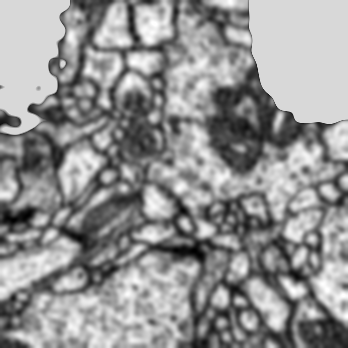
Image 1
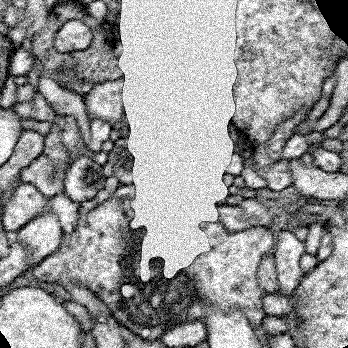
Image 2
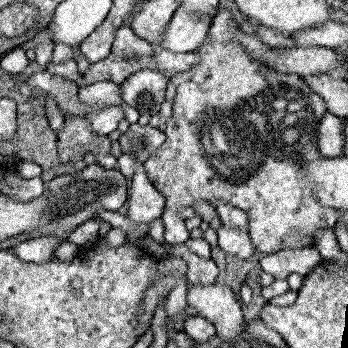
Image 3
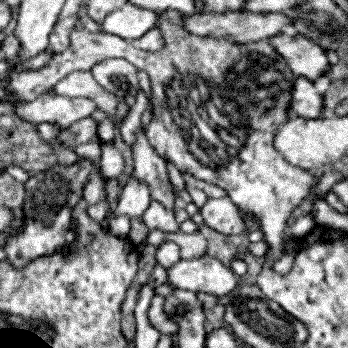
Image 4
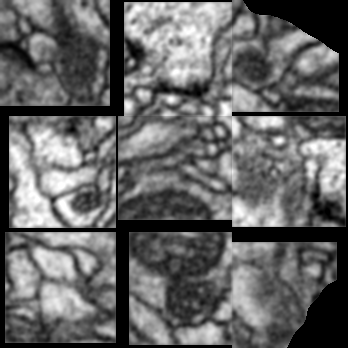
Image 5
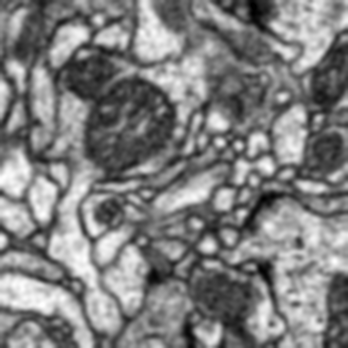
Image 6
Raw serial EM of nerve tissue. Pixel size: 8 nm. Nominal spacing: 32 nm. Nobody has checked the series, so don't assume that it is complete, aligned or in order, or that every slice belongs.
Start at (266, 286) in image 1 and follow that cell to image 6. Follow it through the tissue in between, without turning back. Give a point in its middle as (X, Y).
(290, 131)

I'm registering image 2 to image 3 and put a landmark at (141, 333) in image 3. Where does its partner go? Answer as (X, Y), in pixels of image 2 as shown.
(310, 107)

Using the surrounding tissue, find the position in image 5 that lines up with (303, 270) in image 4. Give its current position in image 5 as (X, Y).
(329, 175)

